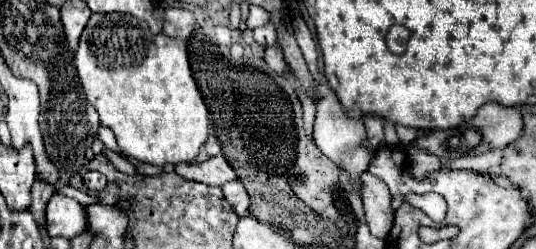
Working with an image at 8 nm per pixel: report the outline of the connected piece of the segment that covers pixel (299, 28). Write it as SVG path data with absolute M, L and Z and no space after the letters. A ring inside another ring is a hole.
M292 18L292 30L294 30L294 34L296 34L296 40L298 40L302 52L304 52L304 58L306 58L306 62L308 62L308 66L310 66L312 76L320 74L318 64L316 64L316 60L318 60L318 50L316 50L316 44L314 44L314 40L312 40L312 36L310 36L310 30L308 30L306 22L304 22L302 18Z

